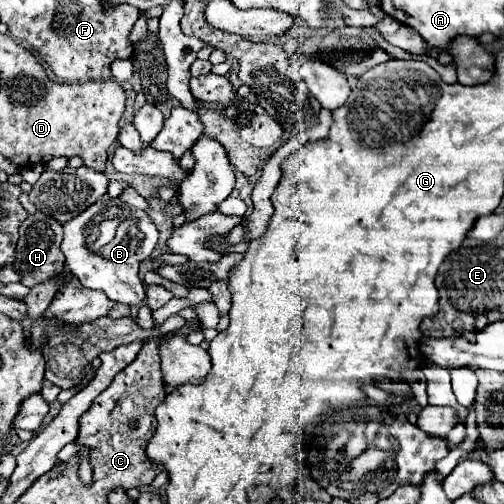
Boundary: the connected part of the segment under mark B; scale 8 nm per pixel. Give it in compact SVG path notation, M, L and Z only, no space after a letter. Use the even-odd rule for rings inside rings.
M102 198L64 224L62 252L68 270L82 282L82 286L102 290L110 300L134 306L142 304L146 298L144 286L138 278L138 266L142 260L150 258L156 242L158 230L146 212L122 200ZM108 218L112 218L112 222L106 222Z

